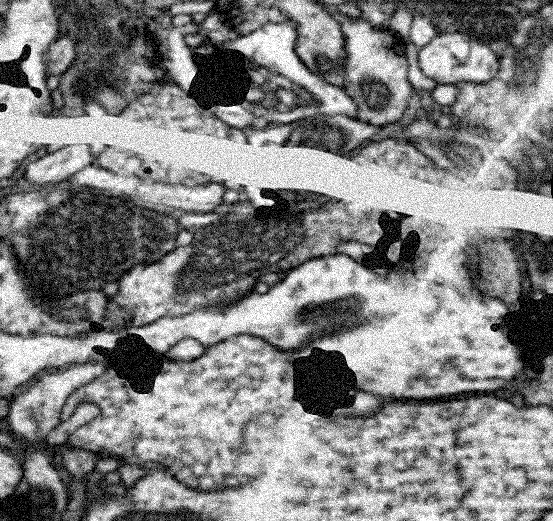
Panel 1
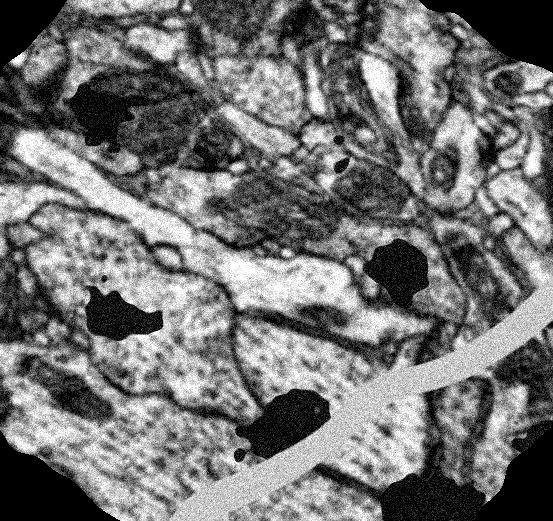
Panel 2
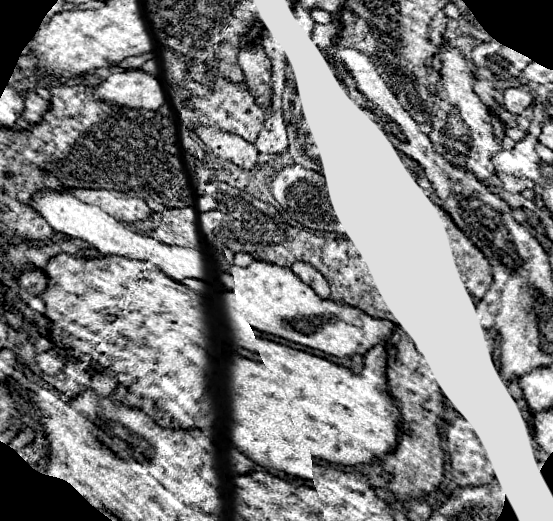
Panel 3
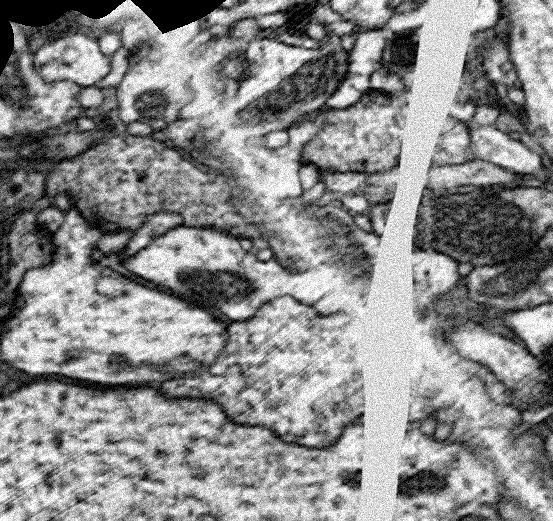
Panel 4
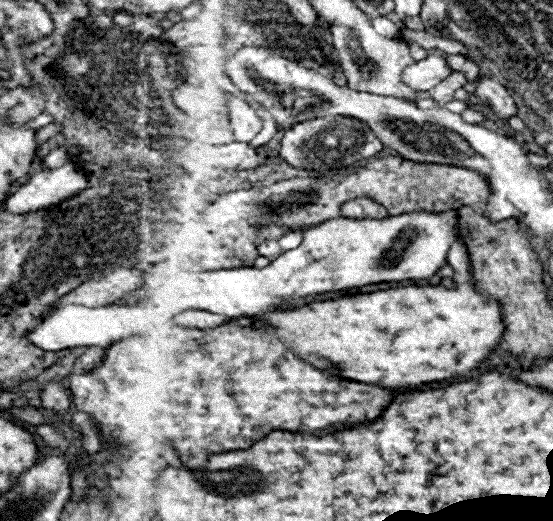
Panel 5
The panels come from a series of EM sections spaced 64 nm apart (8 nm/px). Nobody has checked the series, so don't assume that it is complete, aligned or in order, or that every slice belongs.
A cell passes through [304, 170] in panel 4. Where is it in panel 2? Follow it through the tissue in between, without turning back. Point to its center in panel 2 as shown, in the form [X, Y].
[314, 134]

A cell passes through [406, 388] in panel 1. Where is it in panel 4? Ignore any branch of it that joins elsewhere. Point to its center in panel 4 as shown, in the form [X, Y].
[77, 320]

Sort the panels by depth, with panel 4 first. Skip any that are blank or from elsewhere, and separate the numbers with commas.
4, 1, 2, 3, 5

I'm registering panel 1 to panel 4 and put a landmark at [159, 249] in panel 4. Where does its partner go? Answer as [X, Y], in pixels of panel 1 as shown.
[366, 282]

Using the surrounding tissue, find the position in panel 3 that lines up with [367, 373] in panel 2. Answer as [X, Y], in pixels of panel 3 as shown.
[337, 378]

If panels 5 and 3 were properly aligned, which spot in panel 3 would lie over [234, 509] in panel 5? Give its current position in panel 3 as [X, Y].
[121, 472]

